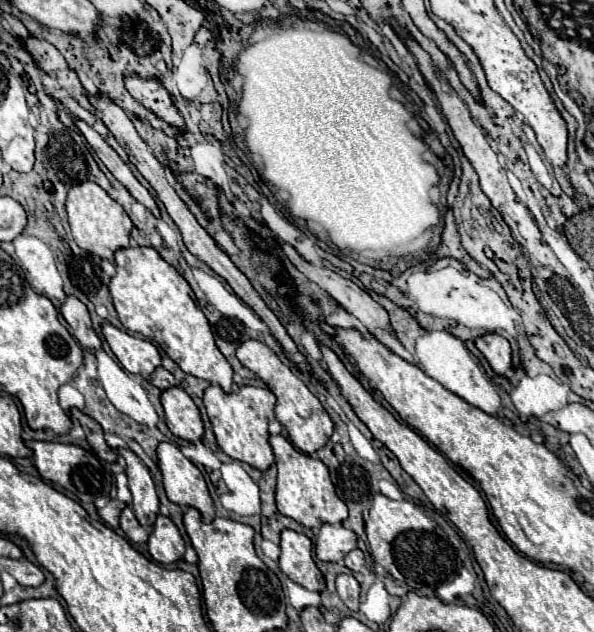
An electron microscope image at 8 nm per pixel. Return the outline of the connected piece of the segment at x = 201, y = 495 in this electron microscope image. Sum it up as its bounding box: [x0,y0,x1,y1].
[157,442,215,524]

